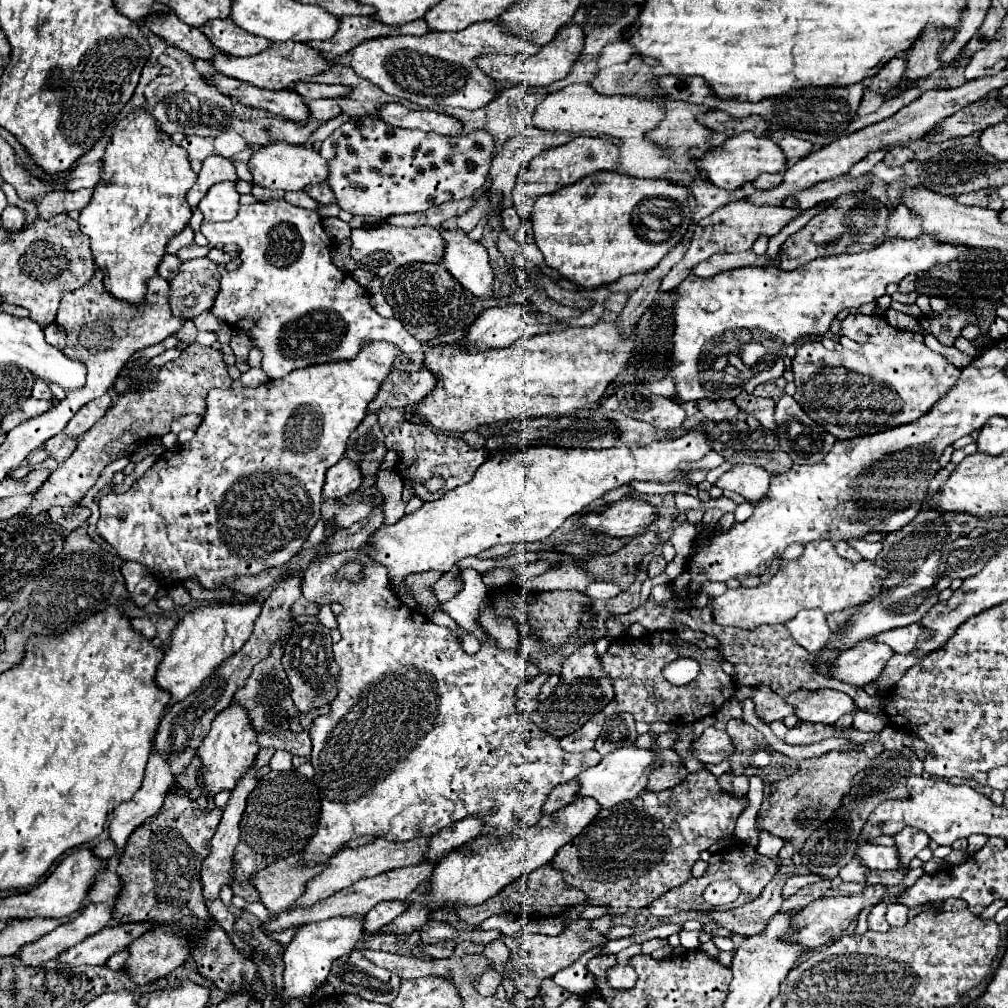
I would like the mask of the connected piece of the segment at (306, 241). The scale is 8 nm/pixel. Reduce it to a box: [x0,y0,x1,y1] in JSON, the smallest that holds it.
[201,200,421,380]

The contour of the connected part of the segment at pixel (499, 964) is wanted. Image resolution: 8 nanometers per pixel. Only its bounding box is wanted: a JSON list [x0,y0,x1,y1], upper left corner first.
[485,940,509,978]

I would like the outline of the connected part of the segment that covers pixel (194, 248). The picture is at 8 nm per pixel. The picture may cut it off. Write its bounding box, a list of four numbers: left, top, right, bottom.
[176,242,209,262]

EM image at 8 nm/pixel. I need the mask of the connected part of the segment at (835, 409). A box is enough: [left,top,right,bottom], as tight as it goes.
[791,312,961,440]

